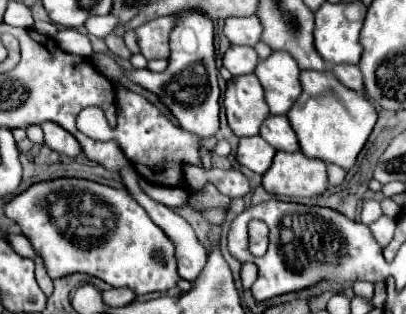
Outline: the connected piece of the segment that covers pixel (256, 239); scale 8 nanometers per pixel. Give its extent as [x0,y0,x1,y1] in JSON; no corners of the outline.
[249,222,269,256]

